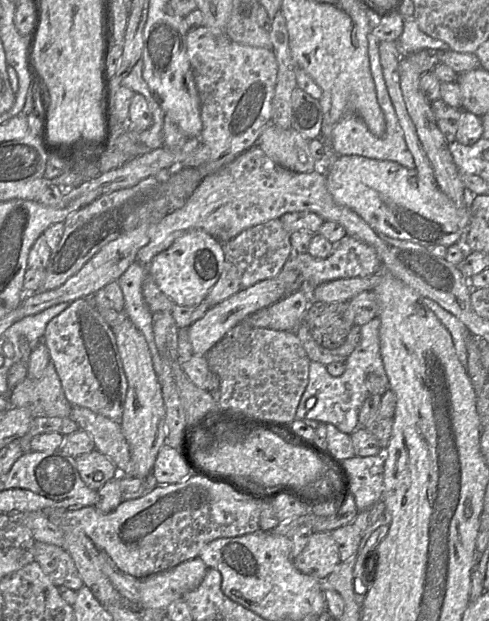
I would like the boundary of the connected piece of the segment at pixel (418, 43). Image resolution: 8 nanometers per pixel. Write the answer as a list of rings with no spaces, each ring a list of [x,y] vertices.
[[[404,18],[404,29],[397,42],[400,56],[408,56],[422,49],[447,51],[449,45],[424,33],[413,18]]]

